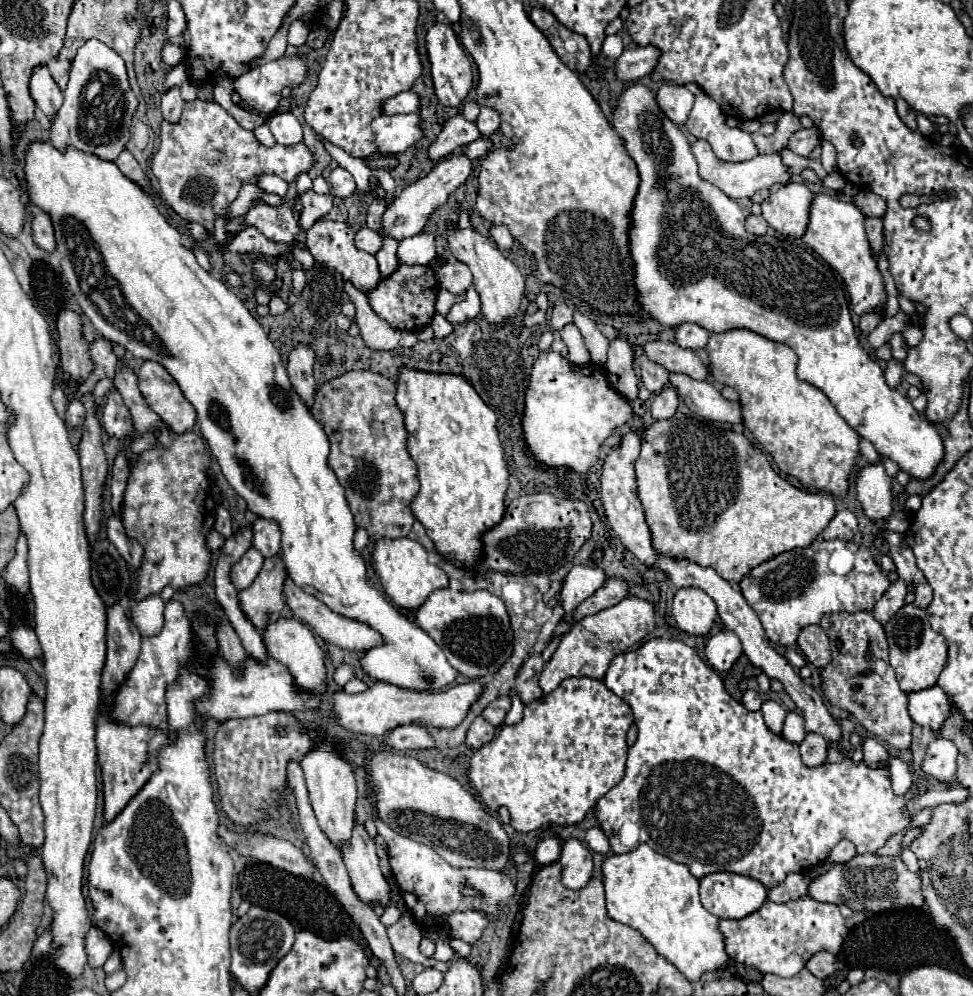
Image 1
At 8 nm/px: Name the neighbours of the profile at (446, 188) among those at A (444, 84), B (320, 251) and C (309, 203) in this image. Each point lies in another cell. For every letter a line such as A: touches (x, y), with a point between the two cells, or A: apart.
A: apart
B: touches (361, 249)
C: apart

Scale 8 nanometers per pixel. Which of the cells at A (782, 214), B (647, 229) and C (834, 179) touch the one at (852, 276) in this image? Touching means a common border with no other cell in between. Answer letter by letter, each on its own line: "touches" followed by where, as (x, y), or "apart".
A: touches (808, 214)
B: touches (842, 283)
C: touches (829, 192)

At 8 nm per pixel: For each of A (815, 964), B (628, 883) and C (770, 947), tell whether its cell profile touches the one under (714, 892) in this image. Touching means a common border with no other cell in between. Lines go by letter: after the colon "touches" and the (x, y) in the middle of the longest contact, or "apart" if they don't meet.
A: apart
B: touches (703, 905)
C: touches (744, 916)

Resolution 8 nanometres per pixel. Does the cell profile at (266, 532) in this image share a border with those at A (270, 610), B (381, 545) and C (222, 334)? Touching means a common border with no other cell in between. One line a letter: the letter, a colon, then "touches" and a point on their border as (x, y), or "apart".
A: touches (272, 556)
B: apart
C: touches (277, 526)

